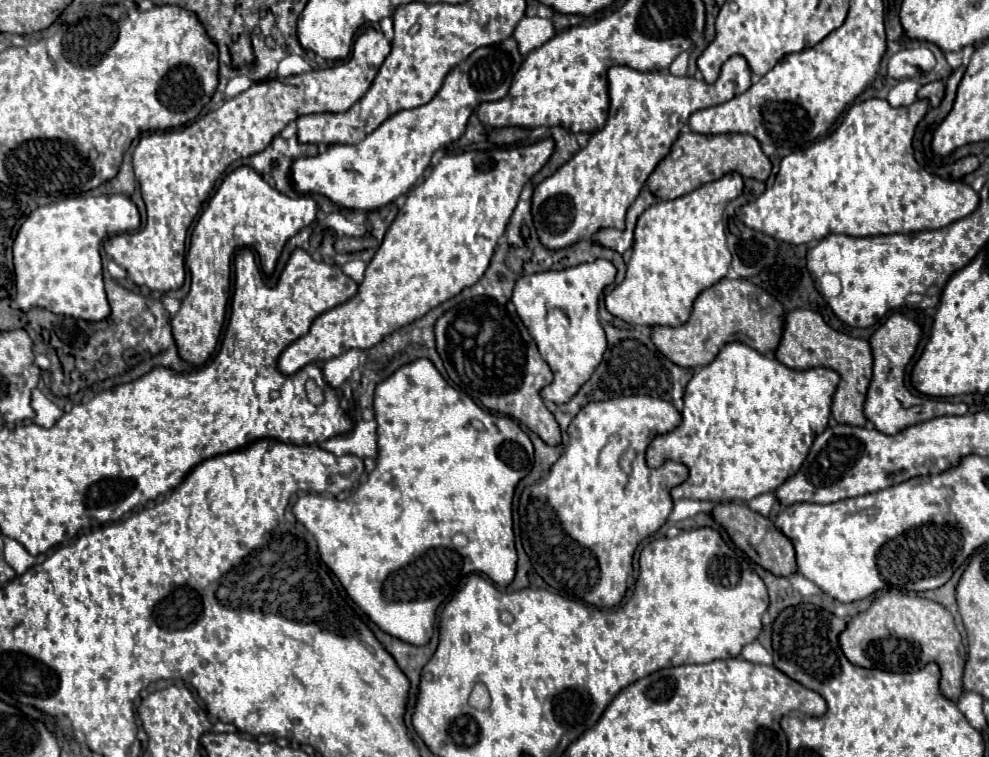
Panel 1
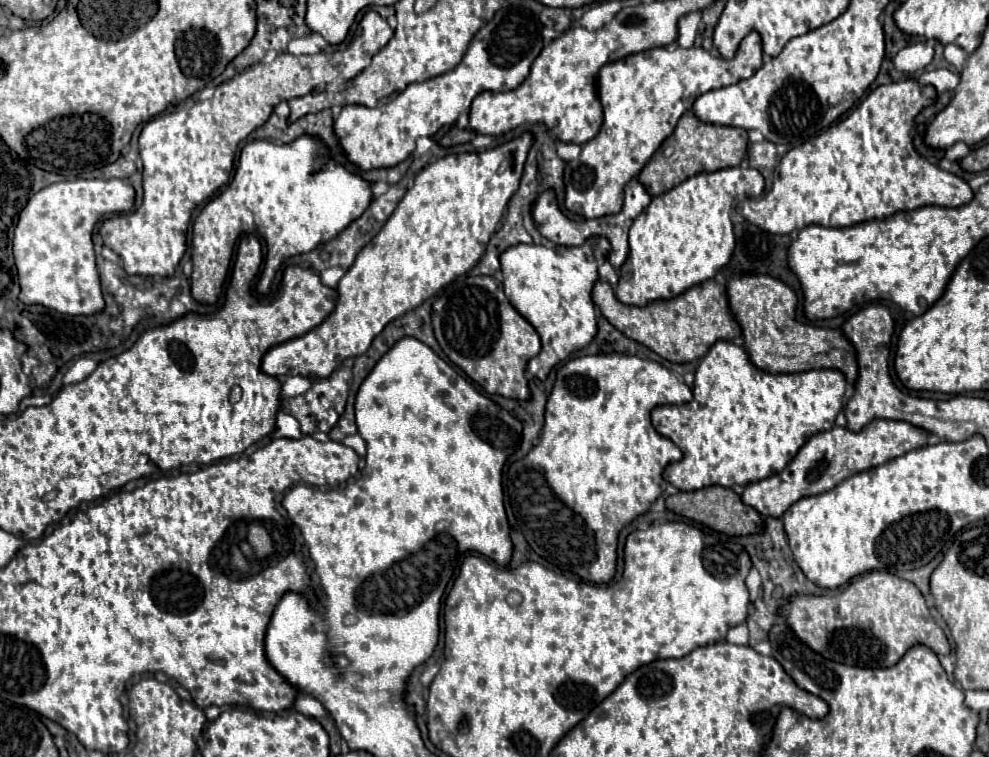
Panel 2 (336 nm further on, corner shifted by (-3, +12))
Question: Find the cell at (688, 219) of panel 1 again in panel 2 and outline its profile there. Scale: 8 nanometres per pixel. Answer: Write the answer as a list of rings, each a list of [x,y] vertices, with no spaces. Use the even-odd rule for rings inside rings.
[[[731,167],[731,169],[721,169],[713,173],[699,173],[671,191],[653,197],[647,209],[643,209],[631,229],[629,229],[629,257],[619,269],[619,283],[615,287],[615,295],[621,303],[627,305],[637,305],[645,307],[651,301],[659,299],[673,299],[687,291],[689,287],[703,283],[707,279],[713,279],[715,273],[719,273],[731,259],[733,249],[735,249],[735,235],[733,235],[733,223],[729,217],[729,209],[737,197],[737,193],[743,195],[753,195],[751,189],[761,189],[763,193],[763,175],[757,169],[743,169],[743,167]]]

